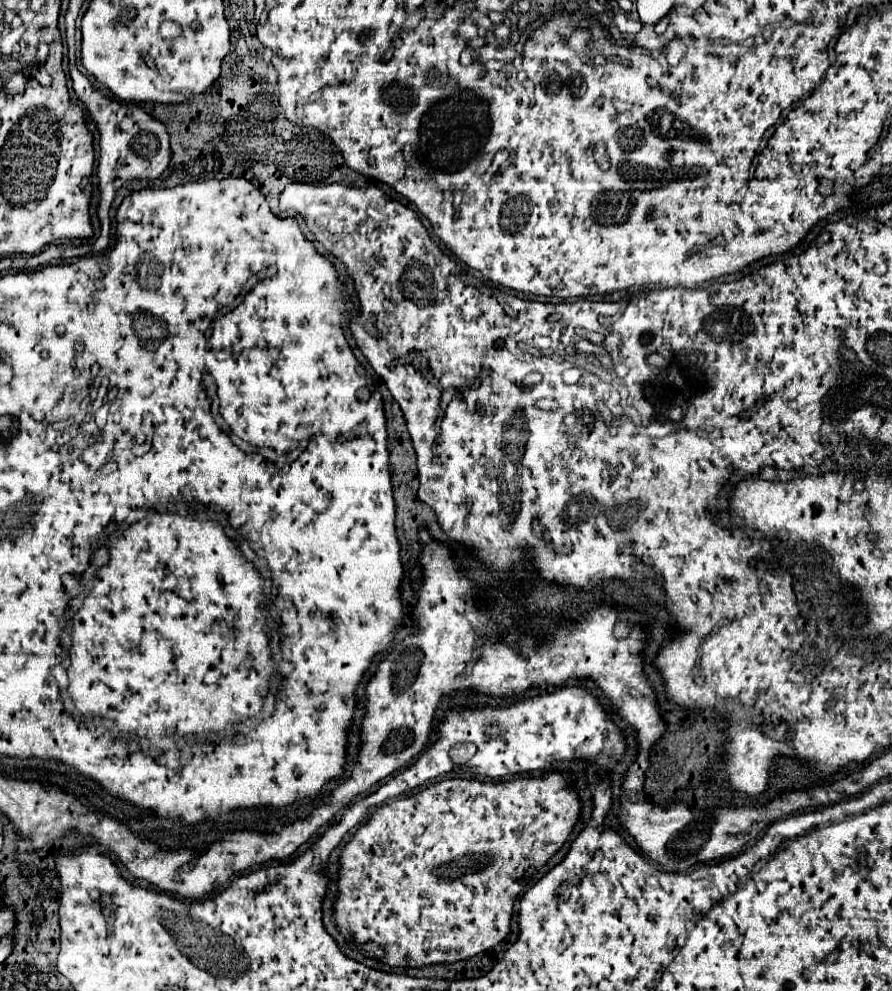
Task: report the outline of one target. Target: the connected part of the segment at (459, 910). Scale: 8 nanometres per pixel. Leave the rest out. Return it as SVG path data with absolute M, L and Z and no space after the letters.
M548 773L540 779L512 779L502 783L482 783L476 779L446 779L428 789L390 801L376 809L376 813L354 833L352 841L346 843L340 855L340 879L338 879L338 899L334 903L334 921L340 927L340 933L346 939L354 939L358 945L374 941L384 949L380 957L390 967L422 967L434 963L454 963L462 959L470 959L482 951L488 951L496 943L504 941L510 933L510 917L514 899L524 891L522 877L532 867L544 867L548 859L564 845L572 827L576 825L580 815L580 803L574 789L570 789L570 777L560 773Z

